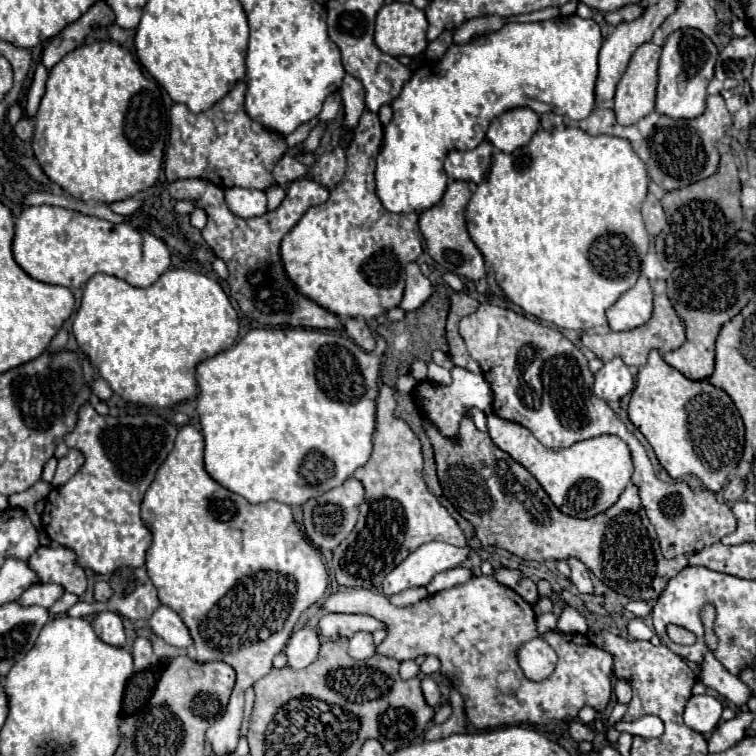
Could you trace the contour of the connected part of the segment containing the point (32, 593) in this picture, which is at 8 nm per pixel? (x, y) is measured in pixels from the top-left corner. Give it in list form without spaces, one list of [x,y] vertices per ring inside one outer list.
[[[34,584],[22,592],[22,596],[18,598],[18,604],[22,604],[22,606],[36,604],[36,606],[50,608],[62,594],[64,594],[64,588],[58,584]]]

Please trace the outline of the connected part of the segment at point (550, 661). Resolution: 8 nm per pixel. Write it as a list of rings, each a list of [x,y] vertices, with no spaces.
[[[534,638],[518,648],[518,664],[524,676],[532,682],[548,678],[556,666],[556,652],[542,638]]]

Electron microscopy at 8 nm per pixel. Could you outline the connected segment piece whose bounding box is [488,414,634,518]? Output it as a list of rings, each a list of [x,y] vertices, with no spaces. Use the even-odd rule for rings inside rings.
[[[488,414],[488,434],[500,450],[508,452],[540,482],[550,502],[562,514],[572,518],[592,518],[596,514],[606,512],[628,486],[630,476],[634,472],[630,450],[626,442],[616,436],[600,436],[576,442],[570,448],[552,450],[542,446],[530,430],[522,428],[516,422],[502,420],[496,414]]]

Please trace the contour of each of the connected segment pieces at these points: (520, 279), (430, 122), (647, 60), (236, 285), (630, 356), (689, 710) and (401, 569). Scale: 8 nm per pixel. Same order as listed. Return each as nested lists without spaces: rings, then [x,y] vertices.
[[[561,124],[552,130],[538,130],[526,146],[522,146],[520,150],[516,150],[512,154],[504,154],[504,152],[496,150],[492,156],[492,170],[490,170],[486,182],[480,184],[478,190],[472,194],[464,216],[466,216],[467,231],[472,242],[482,252],[484,260],[488,260],[492,264],[496,282],[504,290],[506,298],[542,322],[550,322],[558,328],[568,328],[568,330],[580,332],[580,330],[596,328],[596,326],[608,326],[606,310],[620,298],[620,294],[624,294],[628,288],[632,288],[640,276],[640,256],[638,256],[636,246],[630,240],[630,236],[644,236],[644,246],[650,246],[650,238],[648,238],[648,232],[644,228],[642,214],[640,214],[646,194],[648,194],[646,164],[638,158],[638,154],[632,150],[628,140],[616,138],[616,136],[606,136],[606,134],[590,136],[590,134],[584,134],[584,130],[580,130],[580,128],[571,128]]]
[[[558,16],[554,20],[546,20],[546,22],[530,22],[530,24],[504,24],[500,30],[496,32],[488,32],[484,36],[476,36],[472,38],[468,44],[452,44],[446,54],[442,56],[442,60],[434,62],[428,66],[428,62],[420,64],[412,78],[404,84],[400,96],[392,102],[392,110],[394,110],[394,118],[390,120],[390,124],[384,126],[384,140],[382,140],[382,148],[380,148],[380,154],[376,158],[376,194],[380,198],[380,202],[384,204],[386,210],[390,212],[422,212],[422,210],[428,210],[432,208],[434,204],[440,202],[444,190],[446,190],[446,184],[448,184],[448,176],[444,174],[444,158],[446,158],[446,152],[450,152],[452,148],[454,150],[460,150],[460,152],[466,152],[466,150],[472,150],[476,148],[484,136],[486,136],[486,130],[488,130],[488,124],[492,122],[492,118],[512,110],[512,108],[530,108],[534,110],[536,114],[544,114],[544,112],[556,112],[560,116],[568,116],[570,120],[584,120],[596,106],[596,100],[594,100],[594,84],[596,84],[596,76],[598,76],[598,52],[600,52],[600,46],[602,46],[602,34],[600,34],[600,26],[594,22],[594,20],[584,20],[580,16]]]
[[[652,42],[642,44],[642,46],[634,52],[634,56],[632,56],[632,60],[630,60],[630,64],[628,64],[628,68],[626,68],[626,72],[624,72],[624,76],[622,76],[622,80],[618,82],[614,96],[614,114],[616,120],[618,120],[622,126],[636,124],[640,118],[648,116],[648,114],[654,110],[660,54],[662,54],[662,48],[660,48],[660,46],[656,46],[656,44],[652,44]]]
[[[308,178],[296,180],[290,184],[284,202],[274,212],[266,212],[258,218],[240,218],[232,214],[224,202],[224,190],[214,186],[212,182],[178,180],[172,182],[168,190],[174,200],[192,200],[196,208],[202,208],[208,214],[202,236],[206,244],[214,250],[214,254],[228,266],[228,284],[232,288],[232,298],[238,302],[248,318],[270,326],[288,324],[304,328],[342,328],[338,316],[320,308],[316,302],[308,300],[294,288],[294,284],[284,274],[284,266],[278,254],[280,240],[284,238],[284,234],[288,234],[288,230],[292,230],[302,214],[314,204],[324,204],[328,200],[330,192],[326,188]]]
[[[656,280],[652,282],[652,288],[654,288],[654,312],[652,312],[652,318],[644,324],[644,326],[638,326],[634,330],[628,330],[628,332],[608,332],[608,334],[594,334],[594,332],[586,332],[580,336],[580,342],[584,348],[588,348],[590,352],[596,354],[596,358],[600,358],[602,362],[608,362],[612,358],[622,358],[626,366],[644,366],[646,364],[646,358],[648,358],[648,352],[650,350],[660,350],[660,352],[670,352],[670,350],[676,350],[684,344],[684,324],[680,322],[680,318],[676,316],[676,312],[672,310],[672,304],[668,302],[668,296],[666,296],[666,282],[662,280]]]
[[[692,696],[686,704],[684,712],[684,724],[700,734],[712,732],[722,716],[722,702],[714,696]]]
[[[446,542],[422,544],[384,578],[384,594],[392,596],[406,588],[428,586],[436,574],[458,566],[468,558],[468,554],[470,546],[458,548]]]

